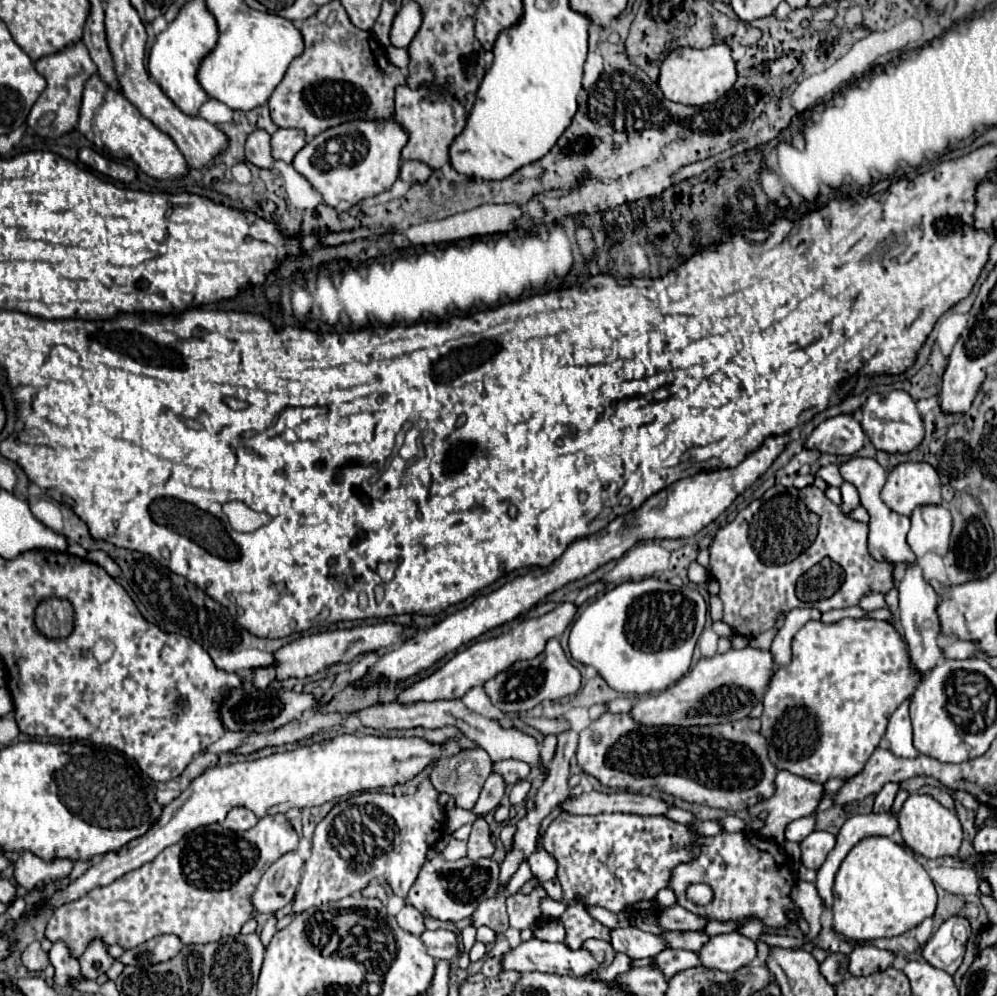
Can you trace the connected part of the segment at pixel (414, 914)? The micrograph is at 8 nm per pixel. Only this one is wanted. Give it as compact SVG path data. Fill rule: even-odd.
M405 905L405 907L399 911L397 923L399 923L401 929L405 929L405 931L417 935L417 937L427 929L425 923L423 923L423 915L421 915L415 907L411 907L411 905Z

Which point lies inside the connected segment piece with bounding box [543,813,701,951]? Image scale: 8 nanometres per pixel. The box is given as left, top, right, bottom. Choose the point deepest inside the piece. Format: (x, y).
(613, 860)

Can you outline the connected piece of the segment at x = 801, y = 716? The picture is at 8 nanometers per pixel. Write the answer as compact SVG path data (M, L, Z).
M843 619L833 625L809 621L795 635L793 661L775 671L763 697L761 735L765 737L769 761L777 771L789 771L817 783L857 775L885 735L889 717L911 697L917 683L919 675L911 669L907 645L889 621Z

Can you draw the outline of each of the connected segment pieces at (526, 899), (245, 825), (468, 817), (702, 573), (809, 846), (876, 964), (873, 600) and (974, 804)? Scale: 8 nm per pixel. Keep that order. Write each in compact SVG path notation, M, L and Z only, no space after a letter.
M535 887L531 895L523 895L521 891L513 897L507 897L507 913L509 925L513 929L527 929L536 925L537 915L541 915L539 901L547 893L541 887Z
M235 807L235 809L231 809L229 811L229 815L227 815L227 819L223 821L223 825L227 827L227 829L231 829L231 831L247 831L247 829L251 829L251 827L255 827L257 825L257 817L255 817L255 813L251 813L249 809L245 809L245 807Z
M459 807L451 809L451 811L447 813L447 833L453 833L455 829L459 829L459 827L465 825L465 823L473 823L477 817L479 817L479 815L471 813L471 811L467 811L467 809L459 809Z
M693 561L689 565L689 581L697 583L697 585L703 585L703 583L709 581L709 571L703 565L699 565L697 561Z
M813 831L809 837L801 841L801 863L807 869L819 869L831 849L835 847L835 837L827 831Z
M857 943L849 955L849 971L853 975L871 975L871 973L889 969L893 961L895 961L895 955L891 951Z
M869 593L867 597L863 597L863 601L859 603L859 607L863 611L873 611L873 609L881 609L885 607L885 599L881 593Z
M955 791L953 794L955 799L968 810L976 811L981 805L977 798L967 792Z

